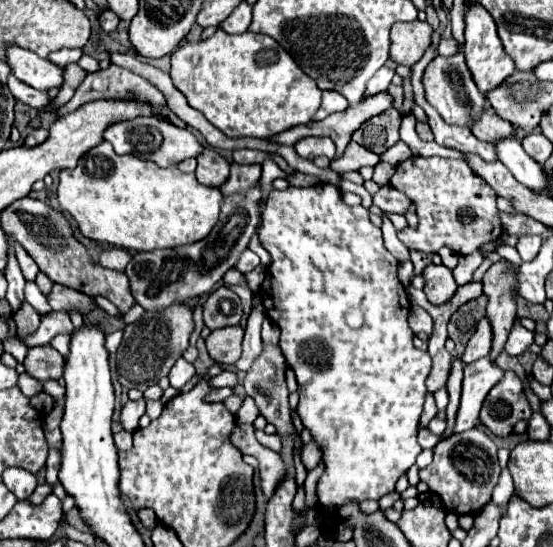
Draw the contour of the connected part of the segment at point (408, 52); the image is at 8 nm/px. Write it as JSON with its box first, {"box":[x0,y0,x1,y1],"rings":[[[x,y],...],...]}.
{"box":[391,21,433,65],"rings":[[[427,21],[395,23],[391,27],[391,59],[399,65],[417,63],[431,45],[433,27]]]}

